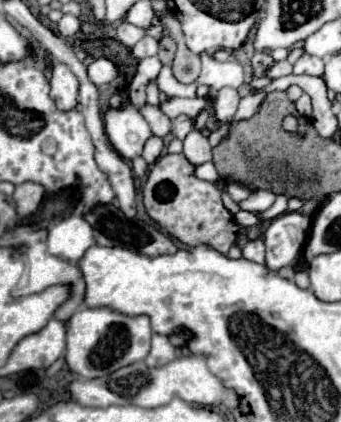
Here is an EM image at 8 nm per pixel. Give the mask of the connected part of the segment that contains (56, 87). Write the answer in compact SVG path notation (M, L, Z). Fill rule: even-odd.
M55 63L51 69L51 99L61 111L69 111L77 105L77 93L77 77L65 67L65 63Z

